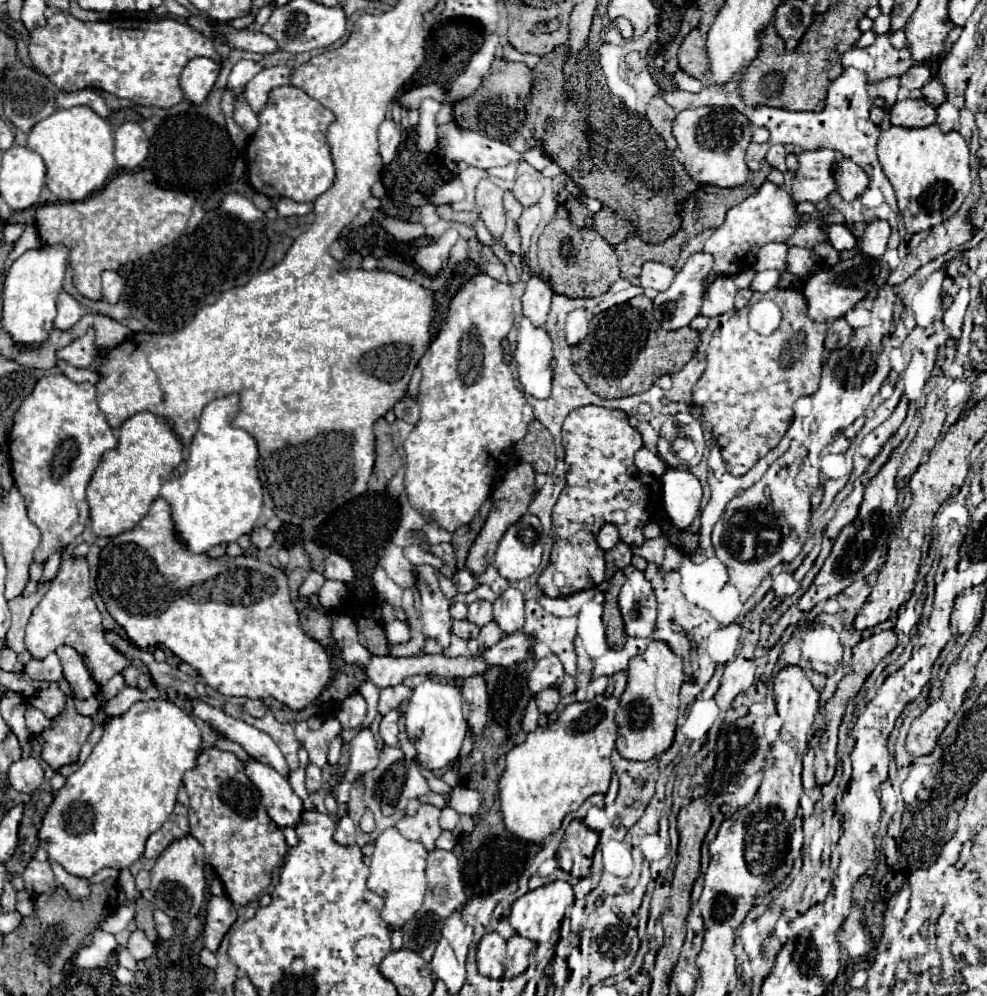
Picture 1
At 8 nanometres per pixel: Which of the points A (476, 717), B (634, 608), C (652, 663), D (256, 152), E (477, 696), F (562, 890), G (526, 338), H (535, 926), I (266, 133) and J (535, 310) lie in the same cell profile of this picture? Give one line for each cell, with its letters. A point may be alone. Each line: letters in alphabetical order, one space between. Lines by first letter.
A E
B
C
D I
F H
G
J

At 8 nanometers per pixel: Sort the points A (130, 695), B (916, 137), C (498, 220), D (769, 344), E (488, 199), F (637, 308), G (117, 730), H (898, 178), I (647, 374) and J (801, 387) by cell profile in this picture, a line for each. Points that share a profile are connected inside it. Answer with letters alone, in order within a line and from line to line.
A
B H
C E
D J
F I
G

